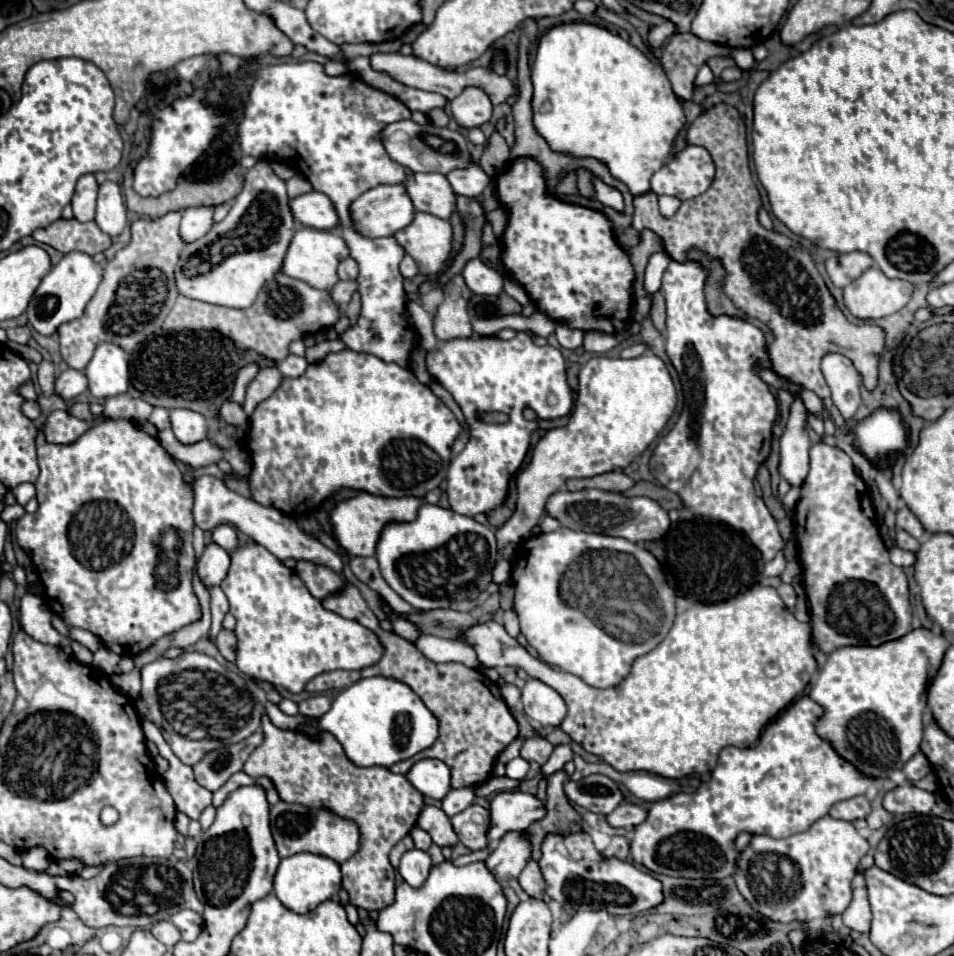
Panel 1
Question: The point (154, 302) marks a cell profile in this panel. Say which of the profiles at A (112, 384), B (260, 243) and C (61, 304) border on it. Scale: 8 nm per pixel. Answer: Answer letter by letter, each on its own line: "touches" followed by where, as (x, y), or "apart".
A: touches (99, 344)
B: touches (175, 269)
C: touches (87, 303)

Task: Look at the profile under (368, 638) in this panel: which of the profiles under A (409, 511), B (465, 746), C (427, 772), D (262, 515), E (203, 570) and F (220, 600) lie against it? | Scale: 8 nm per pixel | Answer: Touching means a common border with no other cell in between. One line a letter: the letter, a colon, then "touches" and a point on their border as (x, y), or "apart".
A: apart
B: touches (365, 628)
C: apart
D: touches (264, 547)
E: touches (228, 555)
F: touches (226, 597)

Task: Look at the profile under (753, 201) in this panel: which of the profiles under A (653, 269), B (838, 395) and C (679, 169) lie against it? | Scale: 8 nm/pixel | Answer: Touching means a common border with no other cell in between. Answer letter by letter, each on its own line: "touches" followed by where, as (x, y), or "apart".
A: touches (668, 254)
B: touches (842, 355)
C: touches (714, 169)

